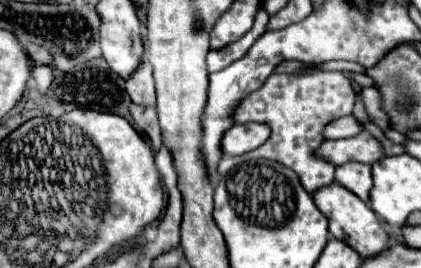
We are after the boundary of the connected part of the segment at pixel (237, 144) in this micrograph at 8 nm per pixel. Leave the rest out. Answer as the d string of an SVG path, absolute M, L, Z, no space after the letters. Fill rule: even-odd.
M247 123L247 125L233 125L223 133L221 151L227 155L243 155L257 147L261 147L269 137L269 129L261 123Z

